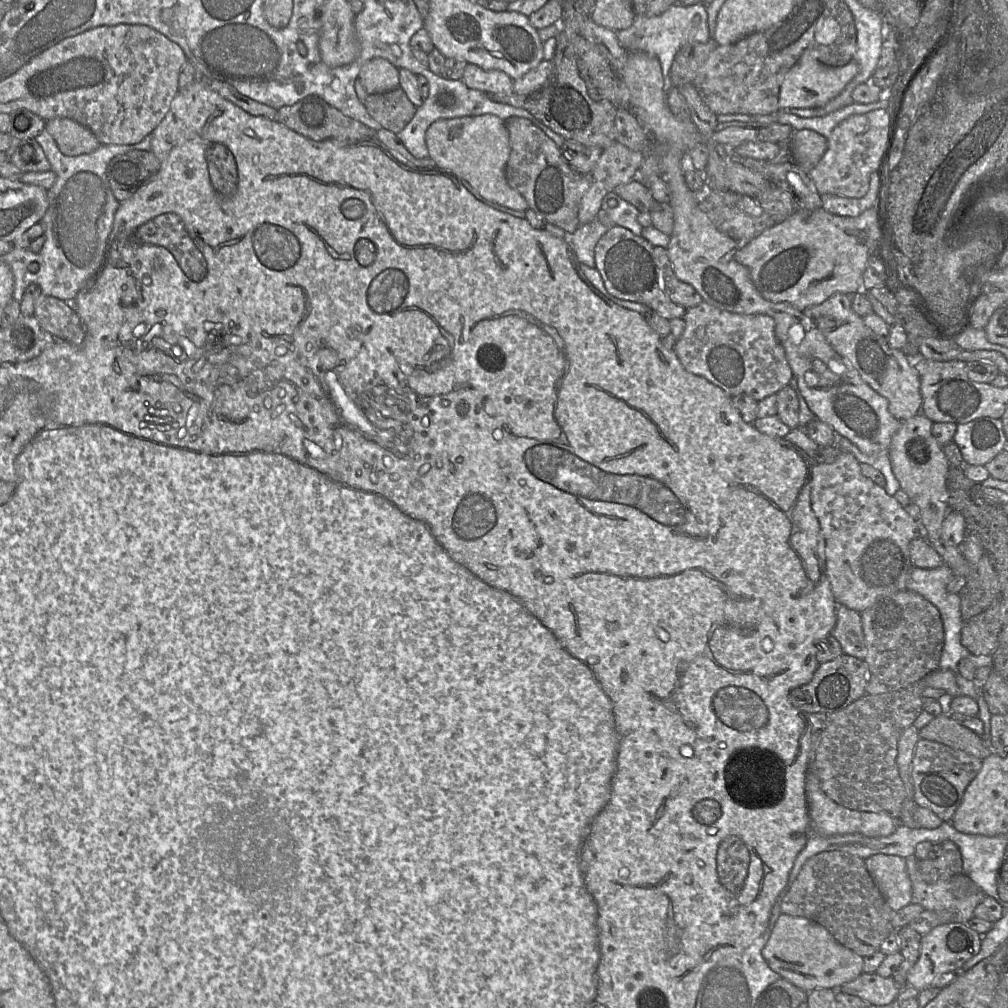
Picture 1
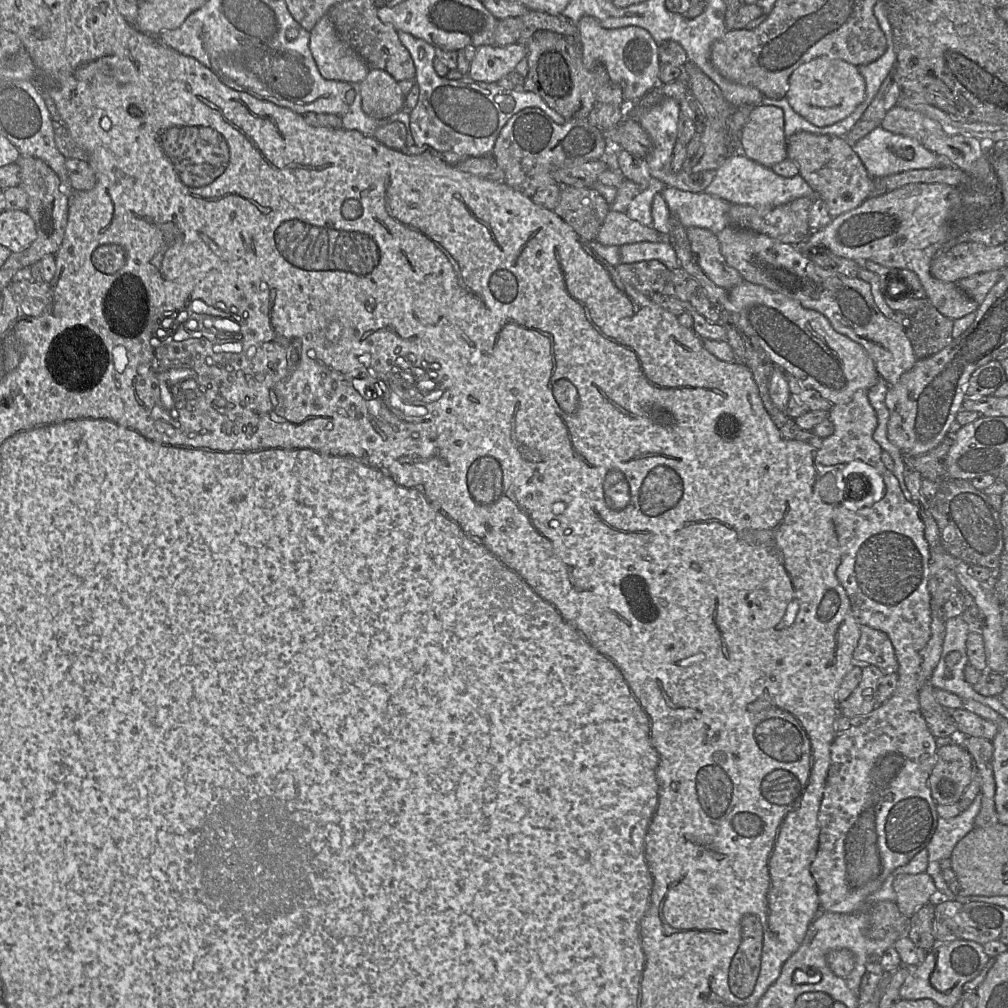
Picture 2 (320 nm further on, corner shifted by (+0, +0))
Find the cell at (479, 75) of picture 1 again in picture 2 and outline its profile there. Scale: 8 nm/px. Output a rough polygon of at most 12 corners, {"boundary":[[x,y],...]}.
{"boundary":[[518,43],[480,46],[468,76],[497,83],[526,56]]}

